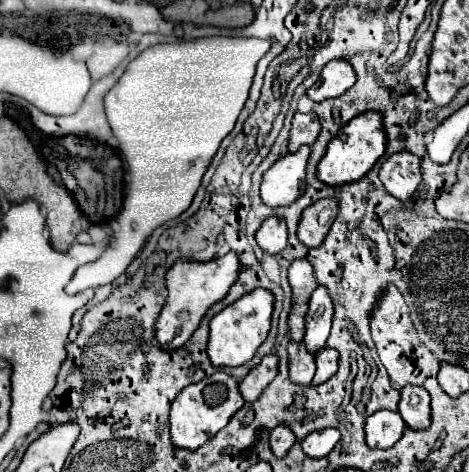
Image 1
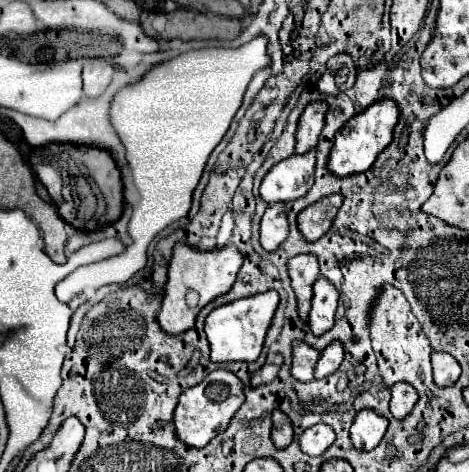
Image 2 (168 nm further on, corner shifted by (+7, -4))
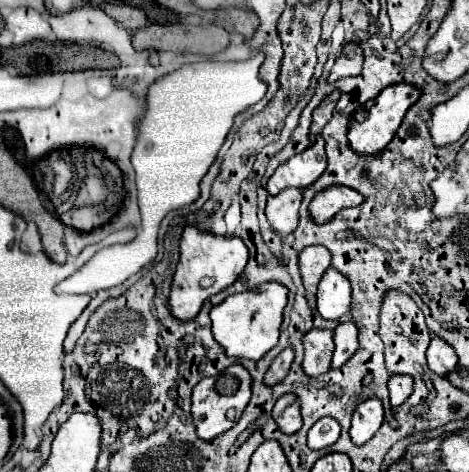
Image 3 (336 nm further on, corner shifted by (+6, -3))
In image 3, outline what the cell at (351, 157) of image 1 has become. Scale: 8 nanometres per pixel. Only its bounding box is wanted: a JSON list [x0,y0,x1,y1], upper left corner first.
[349,82,421,156]

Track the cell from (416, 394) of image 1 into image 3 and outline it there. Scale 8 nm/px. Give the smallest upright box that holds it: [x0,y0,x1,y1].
[389,374,413,406]

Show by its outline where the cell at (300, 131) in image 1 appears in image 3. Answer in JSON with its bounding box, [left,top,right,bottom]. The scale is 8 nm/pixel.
[311,90,341,138]

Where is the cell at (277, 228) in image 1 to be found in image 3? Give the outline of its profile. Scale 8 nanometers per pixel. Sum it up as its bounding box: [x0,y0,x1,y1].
[267,188,303,236]

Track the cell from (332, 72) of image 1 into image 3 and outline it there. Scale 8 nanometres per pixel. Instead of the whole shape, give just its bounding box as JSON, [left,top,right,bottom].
[329,42,363,82]

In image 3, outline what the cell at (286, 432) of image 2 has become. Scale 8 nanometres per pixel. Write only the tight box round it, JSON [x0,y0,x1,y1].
[273,394,303,434]

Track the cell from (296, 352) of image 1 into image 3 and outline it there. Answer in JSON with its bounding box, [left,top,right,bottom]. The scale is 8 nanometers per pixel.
[303,330,333,376]

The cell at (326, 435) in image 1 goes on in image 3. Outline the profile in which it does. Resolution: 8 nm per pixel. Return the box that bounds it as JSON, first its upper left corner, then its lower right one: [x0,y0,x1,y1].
[307,416,341,450]

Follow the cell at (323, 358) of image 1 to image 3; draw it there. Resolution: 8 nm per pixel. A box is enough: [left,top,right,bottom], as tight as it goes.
[333,320,359,368]

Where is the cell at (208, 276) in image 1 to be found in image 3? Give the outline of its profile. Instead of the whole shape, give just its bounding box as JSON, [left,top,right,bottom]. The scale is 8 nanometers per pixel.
[169,226,249,320]

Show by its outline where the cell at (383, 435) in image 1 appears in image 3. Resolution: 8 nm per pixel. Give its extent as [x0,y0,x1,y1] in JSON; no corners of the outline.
[349,398,383,446]

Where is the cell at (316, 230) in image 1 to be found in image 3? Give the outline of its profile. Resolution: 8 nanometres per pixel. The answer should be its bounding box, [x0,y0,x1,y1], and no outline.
[309,186,365,224]

